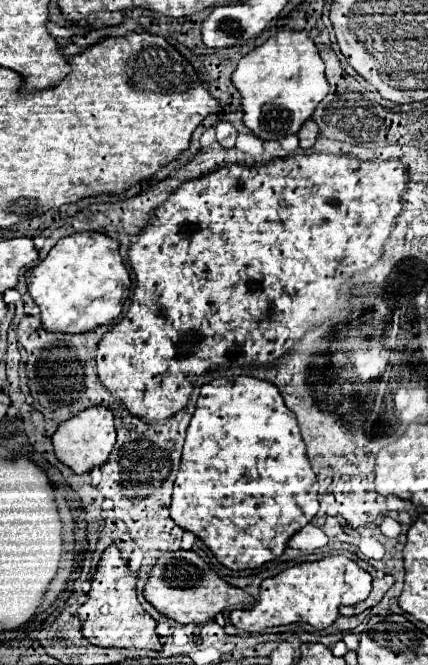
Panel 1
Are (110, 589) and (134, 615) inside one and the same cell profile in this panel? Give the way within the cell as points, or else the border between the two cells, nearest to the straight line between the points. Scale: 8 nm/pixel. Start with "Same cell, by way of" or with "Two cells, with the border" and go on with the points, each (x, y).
Same cell, by way of (115, 609)

